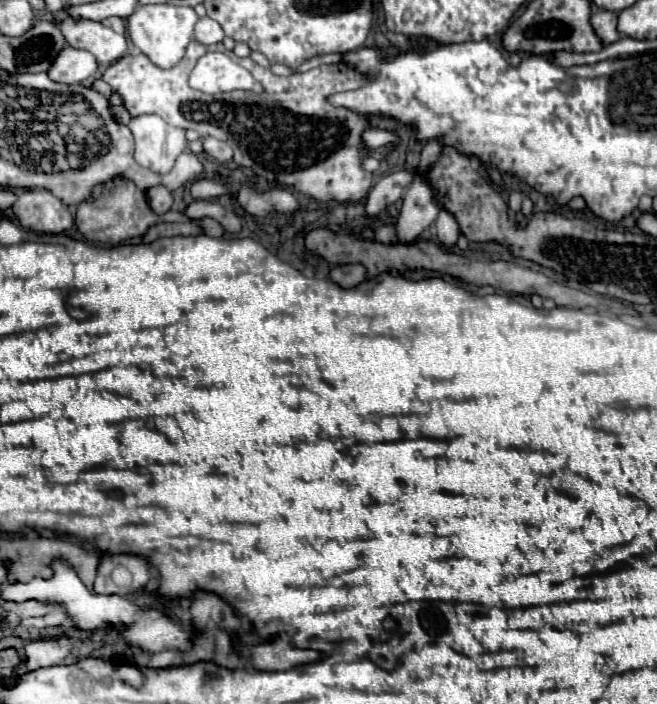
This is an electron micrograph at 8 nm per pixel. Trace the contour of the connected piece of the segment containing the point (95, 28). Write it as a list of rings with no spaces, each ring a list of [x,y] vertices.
[[[65,17],[61,19],[59,29],[71,47],[93,53],[101,65],[115,63],[127,51],[125,35],[111,31],[111,27],[105,27],[99,21]]]

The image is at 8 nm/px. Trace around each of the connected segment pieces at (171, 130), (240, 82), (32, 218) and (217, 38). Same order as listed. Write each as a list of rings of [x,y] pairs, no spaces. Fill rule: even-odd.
[[[157,115],[135,117],[129,129],[135,137],[137,163],[155,173],[171,171],[175,157],[187,147],[185,131],[167,125]]]
[[[209,51],[197,61],[190,75],[189,85],[193,89],[212,95],[235,89],[245,89],[255,93],[263,91],[261,83],[257,83],[245,67],[237,65],[225,53],[217,51]]]
[[[27,189],[13,205],[19,223],[37,233],[63,233],[73,225],[71,211],[47,189]]]
[[[203,17],[197,21],[195,25],[195,41],[203,43],[203,45],[215,45],[221,43],[225,37],[221,25],[217,21],[213,21],[211,17]]]

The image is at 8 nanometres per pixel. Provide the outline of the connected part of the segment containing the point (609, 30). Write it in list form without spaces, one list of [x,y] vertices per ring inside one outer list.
[[[601,9],[601,11],[593,13],[591,25],[593,25],[595,33],[599,35],[599,39],[601,39],[605,45],[609,45],[609,43],[613,43],[613,41],[617,41],[617,39],[621,37],[619,31],[617,31],[617,13],[615,13],[615,11],[605,11],[605,9]]]

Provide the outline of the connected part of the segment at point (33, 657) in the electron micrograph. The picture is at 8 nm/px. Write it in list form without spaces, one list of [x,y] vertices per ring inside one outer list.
[[[63,635],[59,639],[39,639],[31,641],[29,645],[25,645],[23,653],[27,655],[27,661],[13,673],[9,675],[9,683],[13,683],[13,677],[19,675],[19,673],[25,673],[25,671],[33,671],[33,669],[39,669],[41,667],[49,667],[52,665],[69,665],[72,662],[67,663],[67,647],[71,646],[69,639]]]

